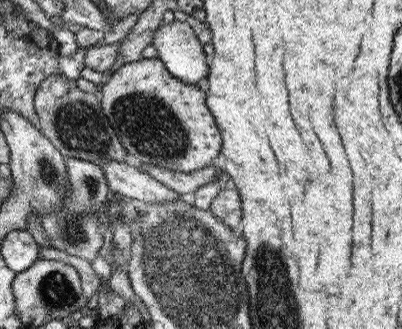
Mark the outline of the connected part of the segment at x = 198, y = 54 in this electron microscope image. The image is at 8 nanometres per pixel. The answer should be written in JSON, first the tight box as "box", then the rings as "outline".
{"box":[151,20,209,84],"outline":[[[173,20],[171,23],[161,23],[153,33],[151,44],[157,50],[157,58],[165,64],[165,68],[175,77],[189,84],[199,84],[202,78],[209,76],[209,65],[206,63],[203,44],[195,36],[189,24]]]}

